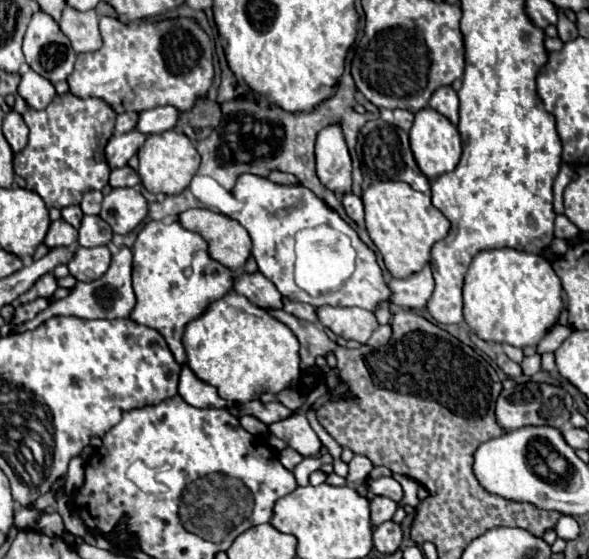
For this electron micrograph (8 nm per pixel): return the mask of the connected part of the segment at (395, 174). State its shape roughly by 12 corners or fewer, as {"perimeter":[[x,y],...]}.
{"perimeter":[[369,120],[357,138],[363,174],[429,194],[407,132]]}

